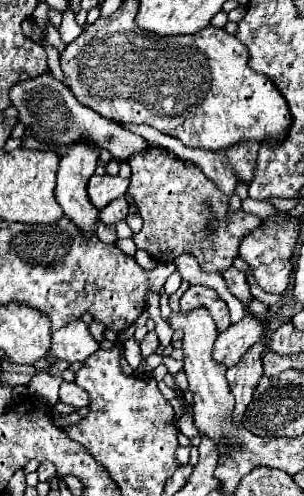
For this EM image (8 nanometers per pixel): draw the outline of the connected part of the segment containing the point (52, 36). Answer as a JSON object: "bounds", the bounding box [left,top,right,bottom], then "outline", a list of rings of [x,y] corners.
{"bounds":[45,20,65,52],"outline":[[[47,20],[47,24],[45,24],[45,28],[47,28],[47,42],[49,44],[53,44],[59,52],[63,52],[63,48],[65,48],[65,44],[63,44],[63,40],[59,38],[59,30]]]}

